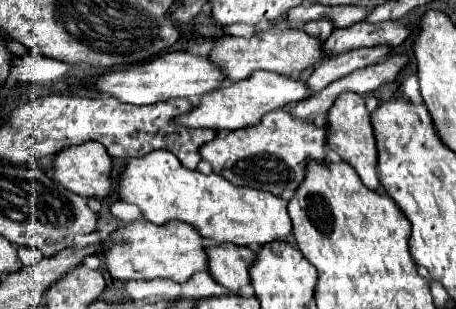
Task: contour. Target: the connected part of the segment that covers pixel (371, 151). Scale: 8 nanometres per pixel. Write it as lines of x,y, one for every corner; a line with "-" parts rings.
346,92
334,100
332,110
328,112
328,146
342,160
346,160
348,164
354,166
354,170
358,172
358,176
362,178
362,182
368,188
380,190
380,180
376,174
376,140
374,140
374,132
372,132
372,124
370,124
370,114
368,114
360,94

